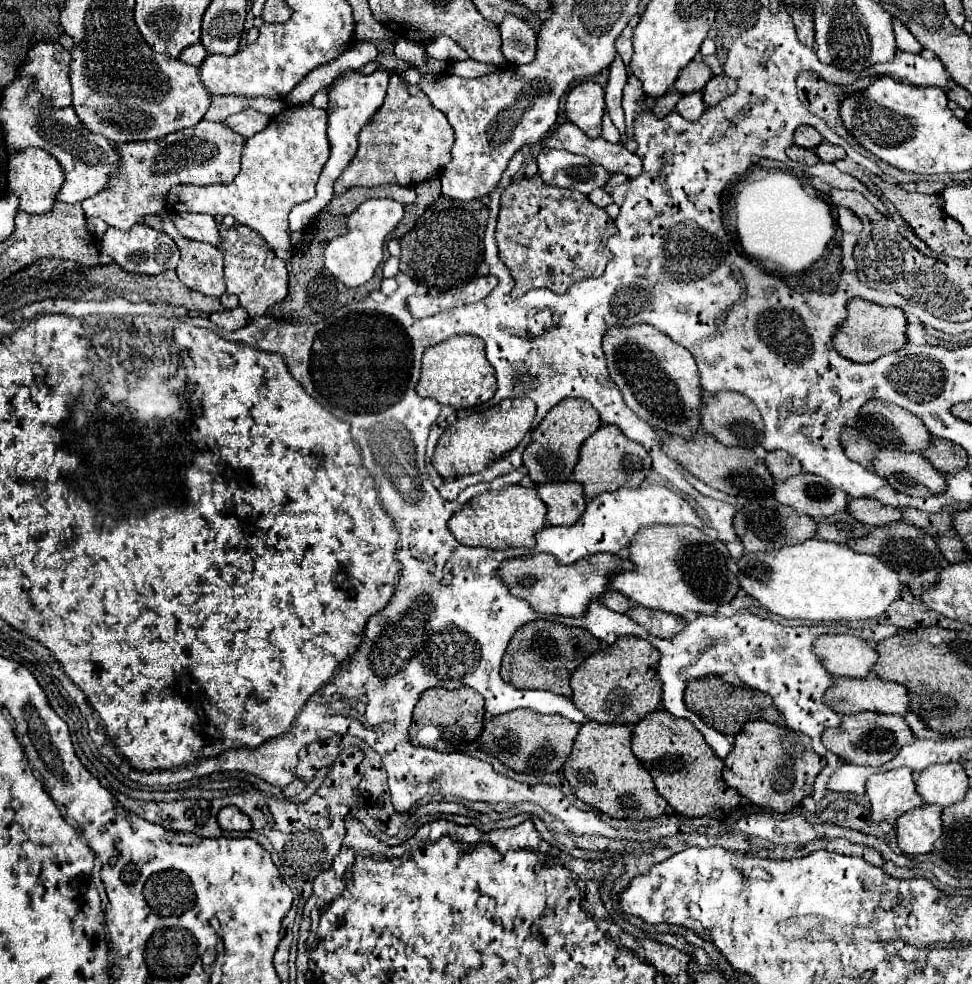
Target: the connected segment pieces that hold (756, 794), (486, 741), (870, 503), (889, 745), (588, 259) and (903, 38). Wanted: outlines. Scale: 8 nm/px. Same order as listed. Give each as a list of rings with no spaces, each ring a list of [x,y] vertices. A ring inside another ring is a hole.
[[[754,720],[746,722],[736,736],[734,748],[724,760],[722,778],[752,804],[772,808],[776,812],[790,812],[802,802],[802,798],[812,794],[814,778],[824,766],[824,758],[812,750],[810,738],[806,734],[786,726]]]
[[[520,708],[520,710],[508,712],[508,714],[488,718],[484,722],[482,734],[476,738],[476,744],[484,752],[488,752],[496,758],[500,756],[500,762],[504,766],[512,768],[514,772],[550,774],[550,772],[562,770],[566,758],[570,756],[574,736],[578,734],[578,728],[580,726],[576,722],[572,722],[564,716],[558,716],[558,714],[544,716],[540,712]]]
[[[848,498],[848,514],[852,514],[858,522],[864,522],[870,526],[884,526],[884,524],[902,520],[902,514],[898,508],[886,506],[872,498]]]
[[[860,712],[848,714],[842,718],[840,726],[828,728],[822,734],[822,744],[826,750],[834,752],[840,760],[858,764],[858,766],[882,766],[892,760],[904,744],[912,744],[916,738],[908,728],[906,720],[896,714],[878,714],[878,712]]]
[[[538,176],[510,184],[500,198],[496,242],[500,260],[516,280],[512,296],[520,298],[532,288],[550,288],[564,294],[578,280],[602,276],[612,258],[602,240],[612,234],[616,234],[614,220],[584,194],[546,186]]]
[[[892,20],[892,24],[894,24],[894,36],[896,36],[898,50],[918,54],[918,52],[922,50],[922,46],[920,46],[920,42],[910,34],[910,30],[908,30],[902,22],[898,22],[898,20]]]

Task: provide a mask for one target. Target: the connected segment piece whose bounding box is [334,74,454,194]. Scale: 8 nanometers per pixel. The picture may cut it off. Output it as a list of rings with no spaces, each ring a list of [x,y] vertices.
[[[392,74],[386,100],[380,112],[376,112],[374,118],[362,128],[358,152],[338,176],[334,194],[342,194],[352,186],[416,186],[444,170],[444,166],[450,162],[452,144],[454,130],[446,116],[432,106],[430,98],[418,86],[408,84],[398,74]]]

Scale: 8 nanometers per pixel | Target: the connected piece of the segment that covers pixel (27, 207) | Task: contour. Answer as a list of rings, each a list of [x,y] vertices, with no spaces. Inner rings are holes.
[[[28,148],[24,154],[16,154],[10,158],[8,164],[8,188],[18,194],[20,198],[20,210],[28,214],[44,214],[52,208],[54,196],[60,190],[64,178],[62,178],[62,168],[58,166],[56,158],[52,158],[48,152],[40,148]]]

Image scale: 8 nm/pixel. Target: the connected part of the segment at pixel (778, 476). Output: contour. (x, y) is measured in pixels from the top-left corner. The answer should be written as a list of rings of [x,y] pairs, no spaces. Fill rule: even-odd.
[[[772,450],[766,456],[766,466],[770,470],[770,474],[774,476],[776,482],[784,482],[790,476],[796,476],[802,472],[802,464],[798,458],[790,456],[788,452],[782,450]]]

